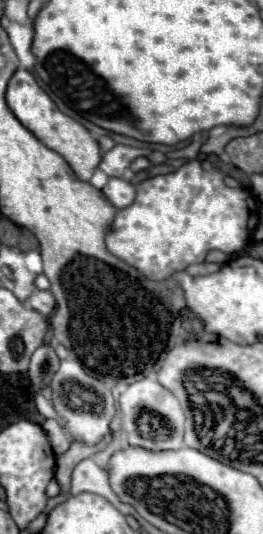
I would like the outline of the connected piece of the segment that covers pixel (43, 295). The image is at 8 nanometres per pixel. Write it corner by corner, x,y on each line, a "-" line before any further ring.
48,290
46,292
36,292
36,294
30,296
28,306
48,318
52,314
52,310
54,310
54,296

